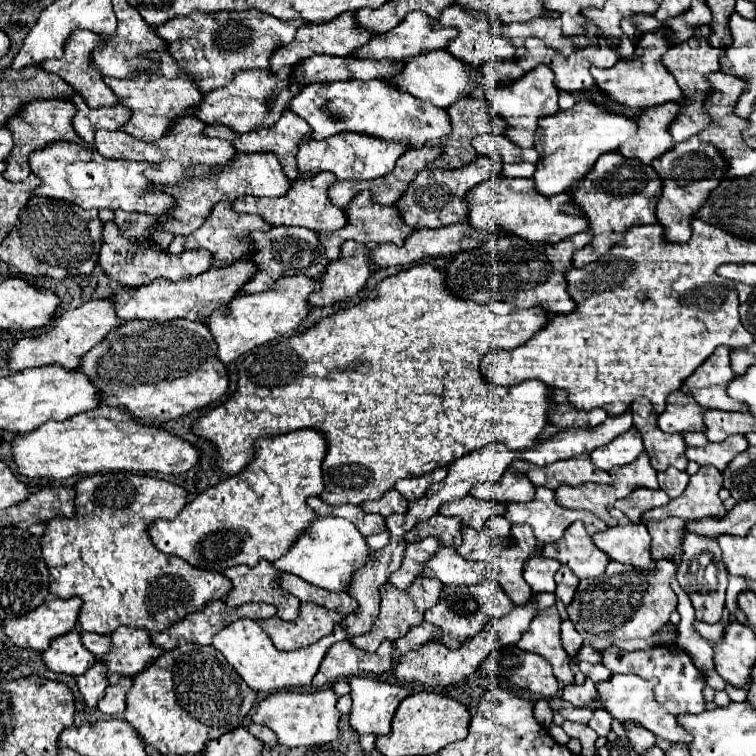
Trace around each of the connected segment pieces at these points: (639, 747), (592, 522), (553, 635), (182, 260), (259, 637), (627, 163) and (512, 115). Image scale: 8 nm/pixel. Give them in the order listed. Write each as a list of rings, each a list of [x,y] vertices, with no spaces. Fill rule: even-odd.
[[[622,724],[626,730],[626,738],[630,740],[632,748],[638,754],[644,754],[644,750],[648,750],[650,746],[654,746],[656,736],[652,732],[646,732],[646,728],[638,728],[638,724]]]
[[[536,488],[534,492],[534,500],[530,502],[524,502],[524,504],[506,504],[506,512],[504,512],[506,520],[510,520],[512,524],[530,524],[532,530],[534,530],[534,538],[540,542],[540,544],[548,544],[548,542],[558,542],[562,536],[564,536],[564,530],[574,522],[574,520],[582,520],[588,534],[596,534],[596,532],[604,532],[608,530],[608,526],[596,518],[592,512],[586,512],[586,510],[570,510],[570,508],[562,508],[556,504],[554,500],[554,490],[548,490],[548,488]]]
[[[550,606],[538,612],[528,632],[518,640],[516,646],[526,652],[534,652],[546,658],[554,668],[554,676],[564,686],[568,686],[574,682],[574,674],[570,668],[570,658],[560,642],[560,622],[562,620],[556,606]]]
[[[106,222],[102,226],[102,248],[98,256],[98,264],[104,268],[104,272],[112,278],[118,280],[122,286],[128,288],[138,288],[144,284],[150,284],[156,278],[168,278],[168,280],[184,280],[192,278],[200,272],[206,272],[212,266],[212,256],[206,250],[184,250],[180,256],[170,256],[166,252],[154,250],[156,246],[152,242],[136,242],[136,240],[126,240],[114,222]]]
[[[236,620],[230,626],[224,626],[220,632],[214,634],[212,646],[224,654],[224,658],[234,666],[234,670],[246,680],[246,684],[256,692],[276,692],[282,688],[298,688],[298,686],[310,686],[314,674],[318,672],[318,666],[326,654],[326,650],[346,640],[346,626],[340,622],[334,626],[334,632],[324,636],[322,640],[300,648],[296,652],[280,652],[274,648],[272,640],[266,636],[266,632],[254,622],[254,620]]]
[[[616,152],[602,154],[594,170],[590,170],[574,188],[570,188],[572,202],[564,204],[564,212],[572,216],[586,214],[586,220],[590,224],[592,240],[586,244],[580,252],[574,252],[572,266],[584,268],[586,264],[598,260],[610,246],[614,246],[624,230],[628,230],[634,224],[654,224],[656,222],[656,202],[662,192],[662,180],[658,180],[658,174],[652,166],[642,164],[636,158],[624,158]],[[586,192],[586,194],[584,194]]]
[[[544,64],[536,66],[516,82],[498,84],[492,90],[486,90],[484,97],[488,102],[490,116],[500,116],[506,122],[506,130],[504,130],[506,138],[520,148],[530,148],[534,144],[538,118],[552,116],[554,112],[558,112],[558,88],[554,86],[554,74]]]

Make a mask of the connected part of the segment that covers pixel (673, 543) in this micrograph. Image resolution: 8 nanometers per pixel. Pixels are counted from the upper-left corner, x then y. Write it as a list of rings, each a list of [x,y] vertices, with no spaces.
[[[666,518],[662,522],[646,522],[648,532],[652,536],[652,558],[660,560],[660,558],[668,558],[668,556],[680,556],[680,534],[684,530],[684,522],[678,518]]]

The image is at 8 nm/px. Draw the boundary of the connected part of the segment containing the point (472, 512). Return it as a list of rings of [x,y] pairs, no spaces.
[[[466,496],[464,500],[454,500],[454,502],[442,504],[440,514],[442,516],[458,516],[462,520],[462,524],[466,524],[466,526],[470,526],[474,530],[482,530],[484,524],[492,516],[502,514],[502,506],[494,504],[494,502],[476,500],[472,496]]]

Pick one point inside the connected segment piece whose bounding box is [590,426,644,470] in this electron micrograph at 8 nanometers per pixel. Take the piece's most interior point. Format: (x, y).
(625, 448)

